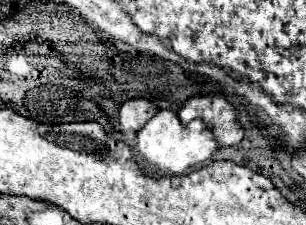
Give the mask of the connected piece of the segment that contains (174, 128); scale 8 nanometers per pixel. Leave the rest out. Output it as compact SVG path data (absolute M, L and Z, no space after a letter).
M158 111L138 133L136 133L136 147L140 157L144 159L146 173L158 173L158 175L184 175L190 173L192 167L198 167L200 163L208 161L214 151L218 149L218 143L212 139L212 133L200 119L190 121L188 125L180 125L180 119L172 111Z

